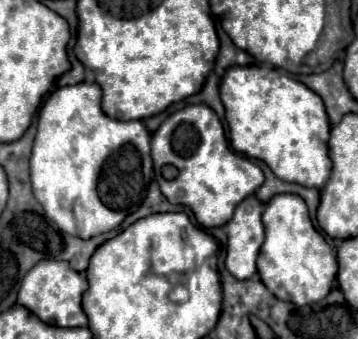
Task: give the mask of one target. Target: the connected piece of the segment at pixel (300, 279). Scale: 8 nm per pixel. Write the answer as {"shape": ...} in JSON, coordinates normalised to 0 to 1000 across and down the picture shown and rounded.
{"shape":[[[771,572],[737,614],[732,631],[743,708],[721,755],[721,808],[771,867],[771,879],[855,903],[860,891],[899,885],[939,820],[939,749],[905,708],[905,696],[872,667],[855,596],[832,572]]]}

